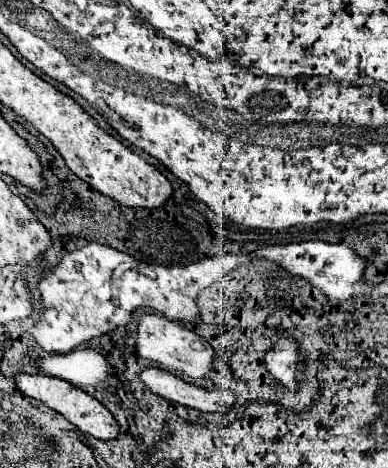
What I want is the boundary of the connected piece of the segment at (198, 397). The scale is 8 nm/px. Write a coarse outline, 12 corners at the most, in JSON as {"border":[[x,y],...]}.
{"border":[[161,368],[139,378],[153,394],[201,412],[227,412],[231,390],[205,390]]}

